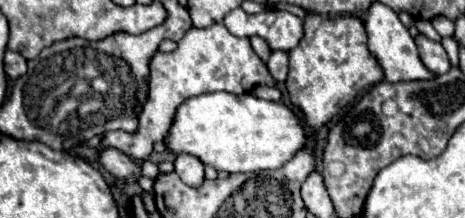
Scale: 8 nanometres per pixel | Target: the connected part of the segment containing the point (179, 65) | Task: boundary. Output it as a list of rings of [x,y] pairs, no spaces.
[[[218,22],[208,28],[190,28],[184,38],[178,42],[178,48],[170,54],[156,52],[150,60],[150,92],[148,102],[140,114],[140,128],[136,134],[128,134],[122,130],[108,132],[102,136],[98,150],[104,148],[116,148],[124,152],[126,156],[134,160],[146,160],[152,154],[152,144],[162,142],[176,108],[192,98],[206,92],[232,92],[232,94],[244,94],[250,92],[254,86],[266,84],[274,86],[274,78],[270,76],[266,64],[254,54],[248,38],[238,38],[228,32],[228,28]]]

